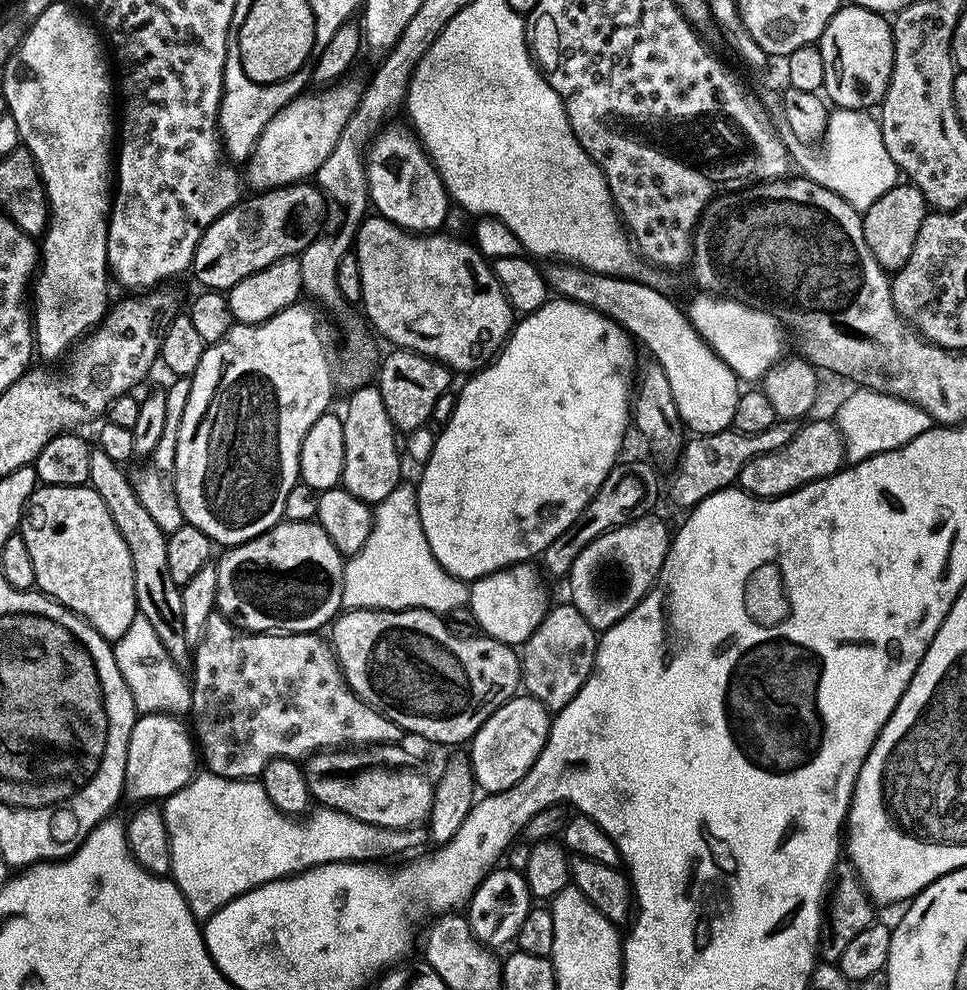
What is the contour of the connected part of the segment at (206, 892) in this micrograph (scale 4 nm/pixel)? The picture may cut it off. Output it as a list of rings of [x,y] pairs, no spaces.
[[[211,774],[197,775],[191,784],[187,784],[180,792],[173,792],[167,797],[168,805],[163,805],[162,811],[165,825],[169,832],[169,842],[172,852],[171,879],[174,881],[180,893],[186,898],[193,916],[197,921],[207,922],[212,919],[214,913],[220,908],[224,908],[231,900],[237,900],[239,896],[245,896],[247,892],[253,892],[255,888],[261,888],[264,884],[272,884],[276,880],[283,880],[287,877],[306,872],[310,868],[319,868],[322,864],[346,864],[349,862],[380,862],[383,856],[396,856],[399,852],[408,852],[411,848],[416,848],[420,844],[420,832],[416,830],[401,830],[398,828],[379,828],[370,826],[366,822],[358,822],[358,818],[350,818],[341,812],[335,812],[333,808],[321,807],[320,812],[313,811],[311,815],[304,819],[296,819],[291,815],[284,815],[272,804],[271,798],[264,789],[263,783],[256,780],[227,780],[221,776]]]

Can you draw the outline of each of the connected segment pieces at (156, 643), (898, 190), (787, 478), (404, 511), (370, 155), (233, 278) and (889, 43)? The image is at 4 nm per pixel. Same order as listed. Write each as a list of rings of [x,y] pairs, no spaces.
[[[139,615],[126,636],[115,645],[115,658],[126,686],[134,698],[134,706],[140,716],[175,716],[184,718],[192,711],[192,686],[189,677],[177,667],[174,658],[162,645],[148,619]]]
[[[911,182],[897,184],[890,194],[882,194],[882,198],[863,213],[866,246],[889,274],[901,272],[906,262],[910,262],[914,242],[918,242],[918,234],[922,234],[922,226],[929,214],[928,199]]]
[[[815,420],[805,423],[794,442],[774,454],[754,458],[746,470],[742,470],[738,481],[739,491],[755,496],[757,500],[780,500],[795,492],[801,492],[811,484],[828,480],[839,473],[846,462],[844,440],[833,421]]]
[[[404,482],[385,501],[375,505],[370,542],[344,566],[344,608],[349,612],[409,612],[426,610],[447,617],[459,608],[469,607],[472,589],[465,581],[454,578],[434,558],[434,550],[422,530],[418,494],[413,485]]]
[[[385,127],[367,153],[370,204],[385,220],[398,225],[404,232],[436,234],[448,220],[450,197],[423,144],[405,128]]]
[[[296,183],[291,187],[265,191],[253,196],[253,200],[245,199],[239,206],[229,210],[221,220],[214,222],[214,226],[210,226],[210,230],[206,230],[206,234],[200,239],[196,256],[192,259],[191,271],[196,272],[196,280],[201,284],[201,289],[227,293],[244,279],[266,271],[268,267],[283,260],[299,257],[312,244],[312,228],[325,223],[326,197],[319,187],[311,183]]]
[[[841,7],[840,12],[834,14],[830,26],[826,26],[818,47],[826,70],[823,95],[832,104],[836,103],[833,105],[837,109],[867,112],[883,105],[892,85],[896,57],[896,43],[889,17],[865,8]]]

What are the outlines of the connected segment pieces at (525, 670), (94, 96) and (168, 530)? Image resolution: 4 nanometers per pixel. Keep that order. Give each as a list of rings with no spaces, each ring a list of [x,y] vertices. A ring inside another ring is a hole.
[[[571,602],[549,611],[538,630],[522,646],[520,671],[522,688],[529,696],[548,707],[549,713],[561,712],[586,686],[596,668],[600,636]]]
[[[59,2],[50,6],[41,17],[33,19],[32,29],[26,32],[20,48],[2,69],[2,93],[8,102],[8,111],[14,122],[18,122],[21,145],[36,159],[36,170],[50,213],[42,237],[42,259],[34,280],[34,344],[39,359],[41,356],[44,360],[56,360],[63,352],[71,353],[82,338],[95,333],[110,311],[108,225],[114,203],[114,84],[111,84],[112,76],[108,73],[104,48],[96,37],[97,29],[73,8]]]
[[[180,378],[175,381],[173,388],[167,389],[168,401],[166,430],[162,436],[158,448],[154,450],[151,459],[143,466],[140,473],[135,473],[134,483],[138,498],[142,498],[142,506],[158,522],[159,528],[164,531],[168,537],[172,537],[182,530],[186,521],[182,514],[182,506],[178,502],[178,490],[176,489],[176,459],[178,458],[178,434],[182,430],[182,418],[186,414],[186,406],[190,402],[190,390],[192,389],[191,379]]]

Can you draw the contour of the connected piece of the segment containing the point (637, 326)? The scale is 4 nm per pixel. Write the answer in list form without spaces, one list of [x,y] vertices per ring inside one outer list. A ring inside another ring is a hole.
[[[575,266],[560,267],[564,268],[558,268],[552,274],[549,273],[549,287],[563,299],[586,305],[588,308],[593,308],[596,312],[608,316],[616,324],[626,328],[633,339],[648,348],[653,355],[651,356],[653,361],[662,366],[667,381],[670,382],[671,393],[674,396],[675,405],[678,407],[680,420],[693,435],[709,436],[710,434],[720,434],[733,429],[735,411],[738,410],[738,402],[742,395],[741,381],[718,358],[709,344],[702,339],[696,327],[689,322],[687,313],[682,308],[679,309],[666,296],[667,293],[664,293],[661,289],[652,288],[643,281],[635,281],[631,278],[604,277]]]

